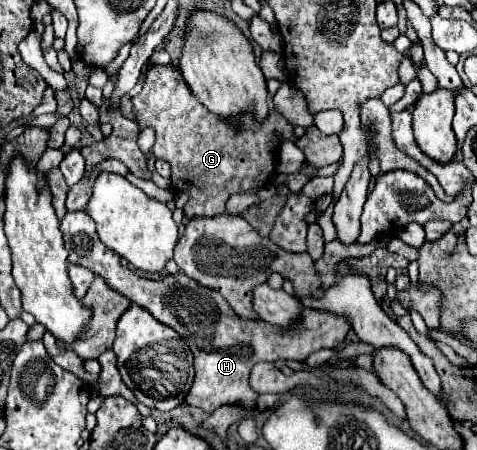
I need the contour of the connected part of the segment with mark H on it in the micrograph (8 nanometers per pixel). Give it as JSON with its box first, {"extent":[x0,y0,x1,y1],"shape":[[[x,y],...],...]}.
{"extent":[61,211,351,413],"shape":[[[85,211],[67,213],[61,221],[61,233],[65,239],[65,247],[69,249],[69,263],[87,267],[89,271],[105,279],[111,289],[121,291],[123,297],[147,309],[155,319],[173,327],[187,341],[195,357],[197,373],[185,401],[191,407],[203,409],[205,413],[213,413],[217,407],[229,403],[241,403],[247,409],[253,409],[257,403],[257,393],[253,393],[249,387],[249,373],[253,365],[277,359],[305,361],[313,351],[339,347],[351,331],[351,323],[347,323],[347,319],[305,305],[299,319],[289,329],[265,323],[261,319],[245,321],[235,315],[235,311],[217,291],[211,291],[209,287],[199,287],[199,283],[195,283],[181,271],[175,275],[167,275],[159,281],[137,277],[129,269],[121,267],[121,257],[115,251],[99,243],[99,237],[95,233],[95,221],[91,221]]]}

